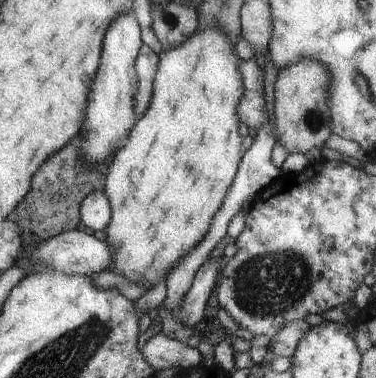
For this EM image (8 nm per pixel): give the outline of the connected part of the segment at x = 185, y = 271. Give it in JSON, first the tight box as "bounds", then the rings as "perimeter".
{"bounds":[164,125,284,313],"perimeter":[[[266,125],[266,129],[260,129],[260,131],[258,131],[254,143],[248,147],[248,151],[244,151],[244,155],[242,155],[242,159],[240,159],[240,165],[238,165],[238,171],[236,171],[236,175],[234,175],[234,181],[232,181],[230,187],[226,189],[224,199],[222,199],[222,203],[220,203],[220,207],[218,207],[218,213],[214,215],[214,225],[210,225],[210,233],[206,233],[206,237],[202,237],[202,241],[200,241],[190,253],[182,255],[182,259],[176,261],[176,265],[170,269],[170,273],[166,273],[166,283],[168,283],[170,293],[168,293],[168,299],[166,299],[164,305],[166,305],[172,313],[178,309],[180,301],[184,299],[184,295],[188,293],[188,289],[194,285],[194,279],[196,279],[200,267],[204,267],[204,263],[208,261],[208,257],[210,257],[210,253],[214,251],[214,247],[226,237],[226,229],[228,229],[232,217],[236,217],[236,215],[242,211],[244,203],[250,201],[258,191],[262,191],[262,189],[264,189],[268,183],[272,183],[276,177],[284,175],[284,173],[282,173],[280,169],[276,169],[276,167],[272,165],[272,161],[270,161],[274,143],[276,143],[276,141],[274,141],[274,137],[272,137],[270,125]]]}

